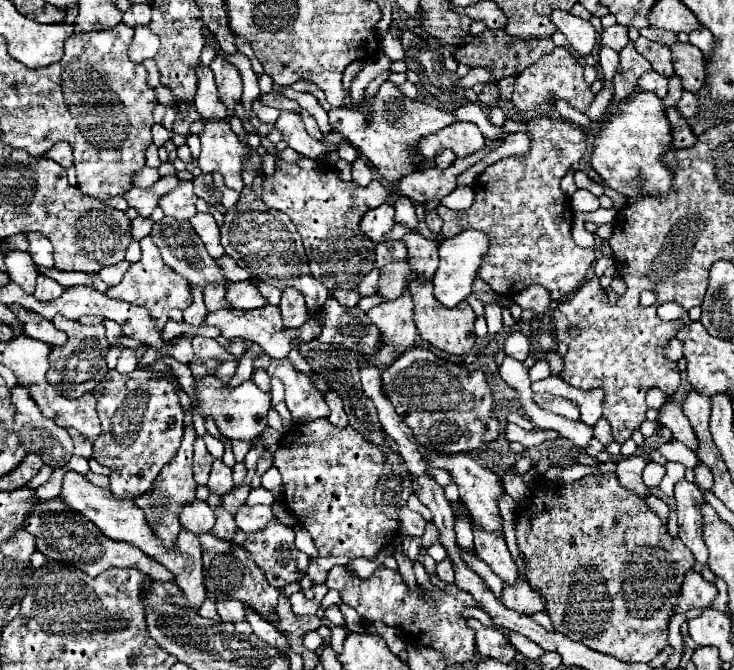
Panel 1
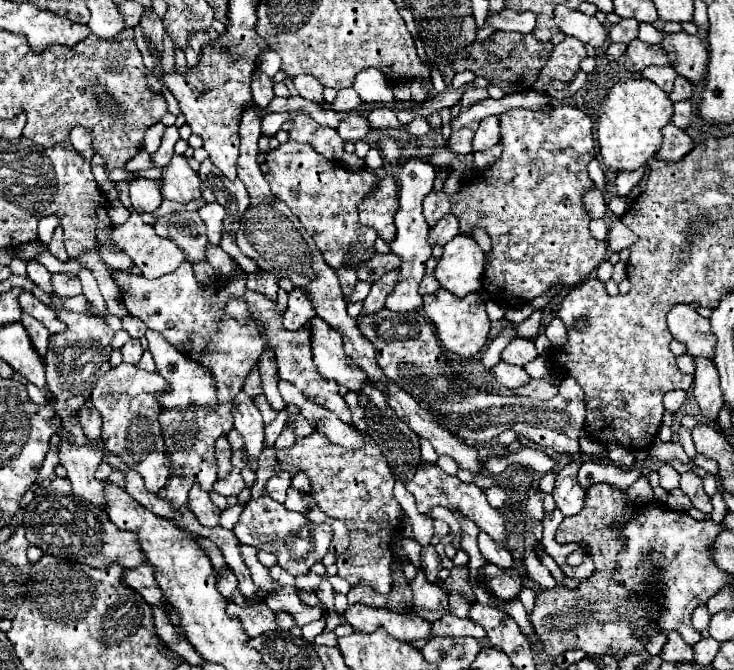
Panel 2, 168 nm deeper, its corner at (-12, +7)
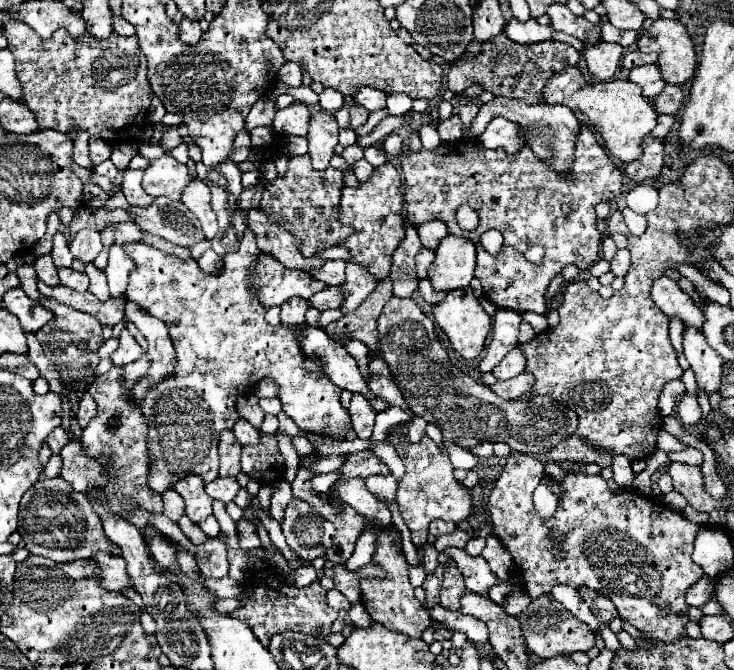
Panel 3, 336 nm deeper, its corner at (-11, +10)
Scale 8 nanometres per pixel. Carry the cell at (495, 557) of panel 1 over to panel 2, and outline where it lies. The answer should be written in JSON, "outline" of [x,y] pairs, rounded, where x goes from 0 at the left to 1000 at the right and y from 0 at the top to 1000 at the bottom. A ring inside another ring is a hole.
{"outline":[[[575,688],[575,691],[569,694],[564,712],[553,721],[553,730],[564,739],[567,757],[569,757],[569,763],[572,763],[575,769],[583,772],[583,769],[586,769],[586,760],[594,757],[594,754],[608,757],[608,760],[613,760],[616,766],[627,766],[629,772],[646,778],[646,781],[649,781],[657,793],[662,793],[673,807],[678,807],[678,810],[687,813],[689,775],[687,775],[687,769],[684,769],[678,760],[673,760],[673,757],[665,754],[662,739],[657,736],[654,727],[649,727],[649,724],[635,724],[635,721],[629,721],[624,712],[608,709],[594,691],[578,691],[578,688]]]}

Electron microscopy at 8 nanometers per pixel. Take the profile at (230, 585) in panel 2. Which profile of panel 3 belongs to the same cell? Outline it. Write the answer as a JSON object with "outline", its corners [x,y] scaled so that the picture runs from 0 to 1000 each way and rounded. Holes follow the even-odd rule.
{"outline":[[[285,803],[266,818],[266,836],[279,863],[307,863],[312,857],[309,815],[298,803]]]}

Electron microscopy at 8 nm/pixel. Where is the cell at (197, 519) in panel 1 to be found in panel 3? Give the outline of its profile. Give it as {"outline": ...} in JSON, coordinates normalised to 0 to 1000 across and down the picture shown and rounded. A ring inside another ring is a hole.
{"outline":[[[271,710],[249,713],[249,716],[238,719],[238,725],[236,725],[236,731],[241,731],[249,740],[249,746],[252,746],[252,767],[266,782],[290,767],[287,764],[290,743],[282,743],[277,725],[279,725],[279,719]]]}

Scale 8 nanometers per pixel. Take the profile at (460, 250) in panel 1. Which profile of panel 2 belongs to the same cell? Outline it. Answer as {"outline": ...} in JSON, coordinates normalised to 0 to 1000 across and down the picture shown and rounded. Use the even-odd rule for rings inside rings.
{"outline":[[[621,351],[605,366],[605,378],[591,401],[597,422],[613,437],[632,443],[657,428],[659,378],[643,354]]]}

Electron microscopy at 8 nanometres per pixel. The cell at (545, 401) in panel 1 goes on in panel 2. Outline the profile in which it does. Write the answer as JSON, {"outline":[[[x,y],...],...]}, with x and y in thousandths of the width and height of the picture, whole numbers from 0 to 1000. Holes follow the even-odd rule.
{"outline":[[[722,566],[717,575],[700,581],[700,587],[714,593],[730,593],[730,596],[752,596],[760,587],[760,578],[741,566]]]}

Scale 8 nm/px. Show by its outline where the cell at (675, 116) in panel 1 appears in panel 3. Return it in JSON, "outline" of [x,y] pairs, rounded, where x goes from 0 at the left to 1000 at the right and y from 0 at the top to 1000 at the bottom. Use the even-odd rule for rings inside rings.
{"outline":[[[884,200],[881,206],[876,206],[876,233],[854,245],[851,257],[862,272],[881,272],[898,263],[903,239],[906,239],[906,209]]]}

